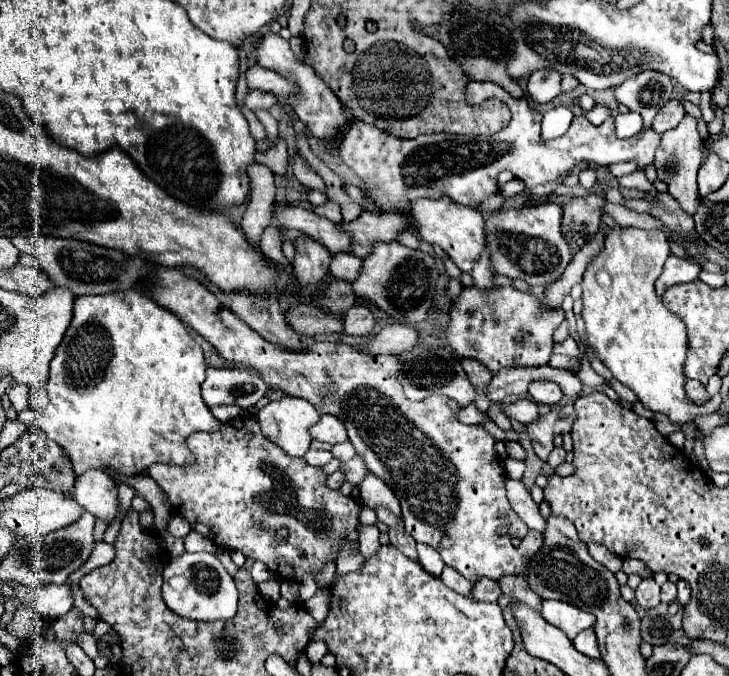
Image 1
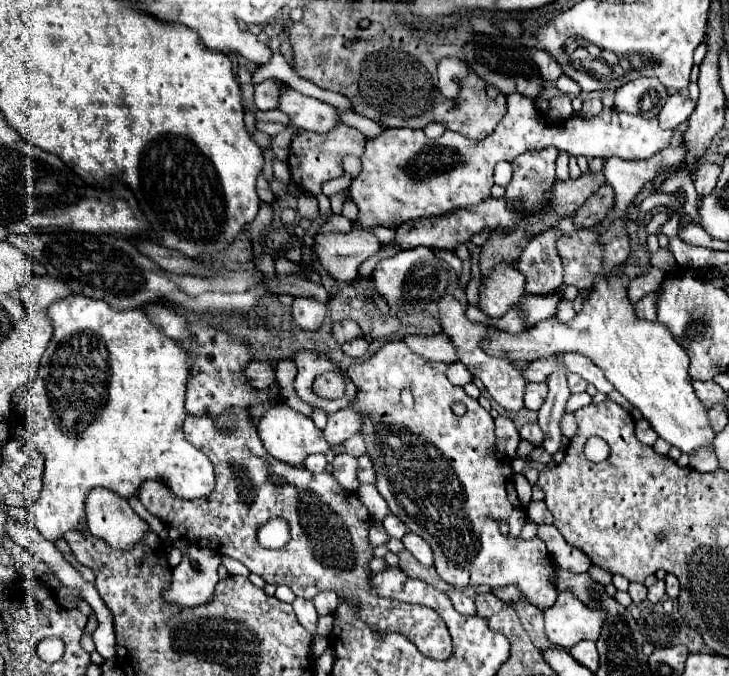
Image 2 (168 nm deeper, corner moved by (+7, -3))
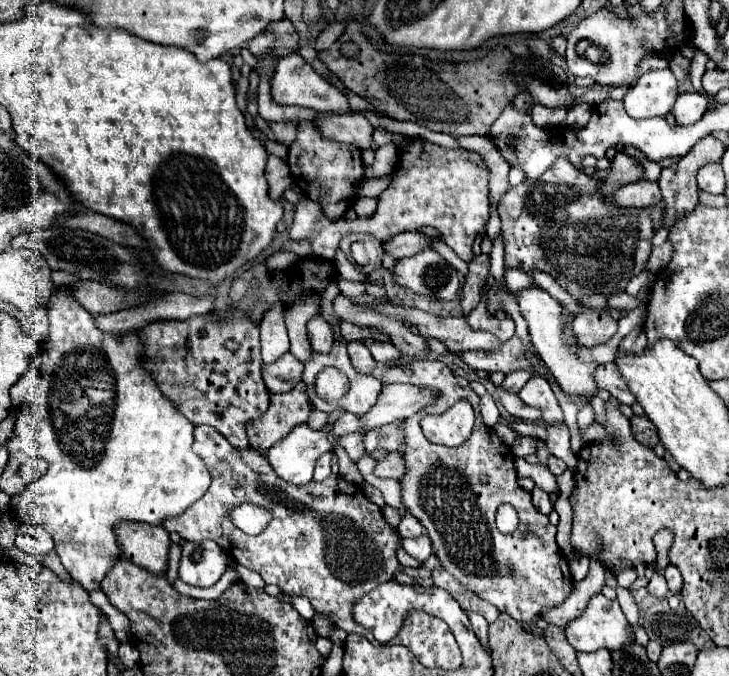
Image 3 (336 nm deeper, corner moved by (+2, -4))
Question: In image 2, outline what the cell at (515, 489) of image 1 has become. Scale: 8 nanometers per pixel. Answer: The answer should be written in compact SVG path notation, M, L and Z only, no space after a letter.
M539 526L537 536L545 542L549 554L557 560L561 568L573 572L587 572L591 568L591 558L583 550L567 544L565 538L555 530L555 526Z

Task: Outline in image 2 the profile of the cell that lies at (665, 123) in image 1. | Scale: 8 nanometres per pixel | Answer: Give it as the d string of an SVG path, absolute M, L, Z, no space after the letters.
M673 94L673 96L669 96L667 104L661 108L661 112L657 116L659 126L663 130L673 130L681 122L689 120L693 110L695 110L695 102L691 98L683 98L681 94Z

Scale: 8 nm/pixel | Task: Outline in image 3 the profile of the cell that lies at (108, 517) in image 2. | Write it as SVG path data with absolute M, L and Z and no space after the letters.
M122 523L118 527L118 539L122 543L126 559L144 567L154 575L168 571L170 539L162 527L150 527L142 523Z

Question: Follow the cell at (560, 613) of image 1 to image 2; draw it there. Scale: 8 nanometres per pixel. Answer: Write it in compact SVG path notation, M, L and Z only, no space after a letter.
M559 594L557 602L543 614L547 638L563 648L571 648L579 640L597 640L601 622L605 620L603 610L581 606L573 594Z

